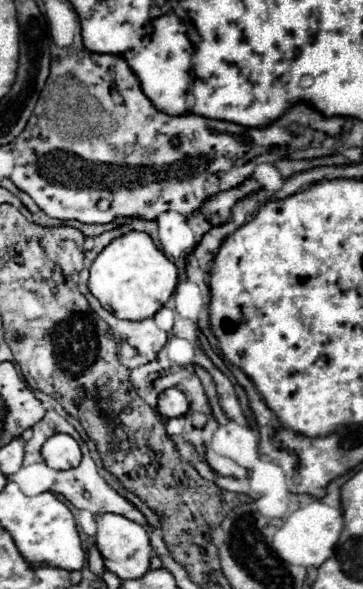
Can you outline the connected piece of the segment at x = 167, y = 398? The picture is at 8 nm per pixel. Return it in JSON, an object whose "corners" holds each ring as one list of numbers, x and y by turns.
{"corners":[[168,388,158,396,158,412,162,418,178,418,188,412,188,400,178,388]]}

